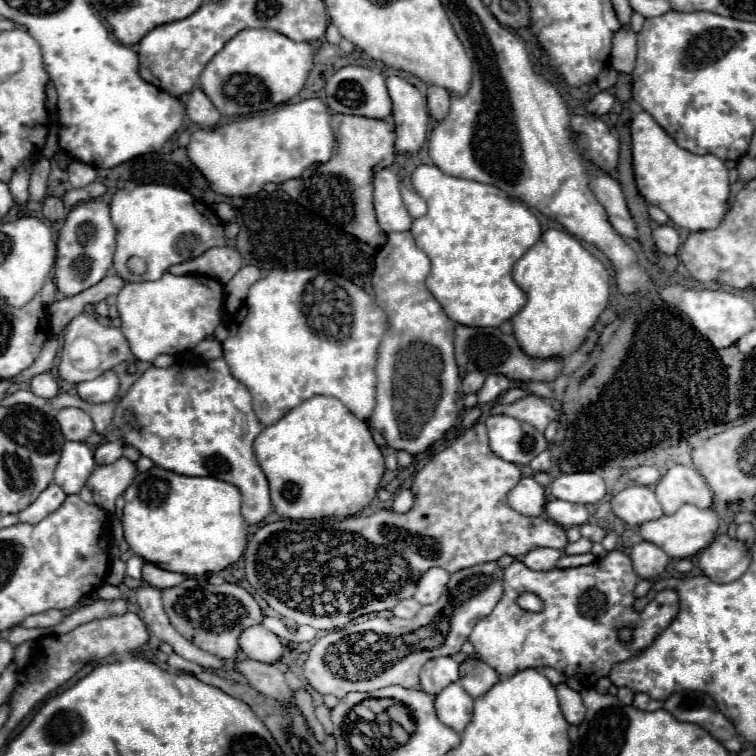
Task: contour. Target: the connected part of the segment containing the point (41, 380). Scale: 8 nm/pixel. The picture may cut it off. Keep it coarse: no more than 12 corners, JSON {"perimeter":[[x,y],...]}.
{"perimeter":[[39,373],[29,389],[35,395],[51,399],[59,393],[51,373]]}

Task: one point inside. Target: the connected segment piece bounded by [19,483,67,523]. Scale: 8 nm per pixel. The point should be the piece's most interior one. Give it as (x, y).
(53, 496)

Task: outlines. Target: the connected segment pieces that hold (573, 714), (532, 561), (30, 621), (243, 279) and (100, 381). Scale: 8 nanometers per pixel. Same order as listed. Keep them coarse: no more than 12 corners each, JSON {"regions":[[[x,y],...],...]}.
{"regions":[[[559,683],[559,705],[565,719],[579,725],[585,717],[581,695]],[[533,549],[523,563],[533,571],[555,567],[561,551]],[[49,609],[27,617],[23,627],[49,629],[63,621],[67,613]],[[255,265],[241,267],[225,283],[227,307],[245,301],[249,287],[261,279]],[[113,371],[77,383],[77,393],[89,403],[117,397],[119,381]]]}

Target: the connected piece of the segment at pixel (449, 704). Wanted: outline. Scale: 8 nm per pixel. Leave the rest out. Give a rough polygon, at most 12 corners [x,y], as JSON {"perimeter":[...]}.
{"perimeter":[[459,683],[435,699],[437,717],[461,733],[473,715],[473,697]]}

